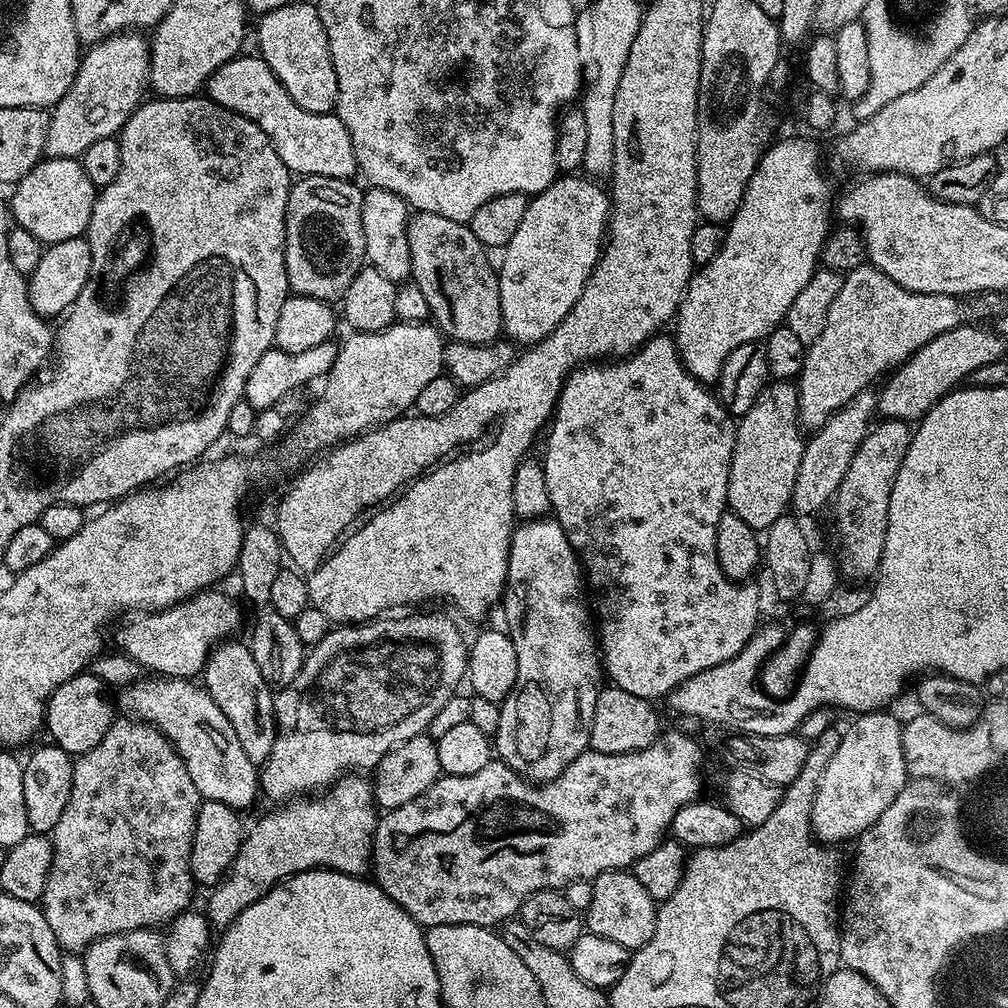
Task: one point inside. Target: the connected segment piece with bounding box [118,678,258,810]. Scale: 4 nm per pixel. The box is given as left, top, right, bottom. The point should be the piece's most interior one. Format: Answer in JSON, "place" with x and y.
{"place":[184,713]}

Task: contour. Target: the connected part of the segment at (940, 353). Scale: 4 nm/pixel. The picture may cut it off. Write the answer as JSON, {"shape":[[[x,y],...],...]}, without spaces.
{"shape":[[[975,323],[959,324],[938,338],[930,338],[909,359],[904,361],[887,377],[884,390],[876,398],[876,407],[881,417],[890,420],[918,422],[942,397],[957,386],[963,385],[978,366],[1005,359],[1006,342],[991,327],[978,328]]]}

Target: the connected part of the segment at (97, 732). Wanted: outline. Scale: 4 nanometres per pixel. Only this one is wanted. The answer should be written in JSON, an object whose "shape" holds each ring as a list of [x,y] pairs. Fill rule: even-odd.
{"shape":[[[91,671],[79,672],[74,678],[62,682],[48,699],[46,713],[46,732],[49,732],[51,743],[57,748],[66,750],[69,756],[75,758],[83,752],[94,750],[102,738],[110,730],[114,719],[114,700],[107,696],[104,681],[92,675]]]}

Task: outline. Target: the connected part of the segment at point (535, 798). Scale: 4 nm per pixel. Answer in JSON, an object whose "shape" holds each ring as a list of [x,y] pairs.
{"shape":[[[665,731],[656,743],[637,752],[626,754],[602,754],[591,750],[583,752],[578,758],[574,758],[574,762],[570,762],[570,766],[566,766],[566,770],[562,770],[562,774],[558,774],[554,780],[540,783],[525,780],[499,758],[489,760],[486,766],[482,766],[482,770],[478,770],[478,774],[441,775],[440,779],[432,783],[425,792],[418,794],[418,798],[406,802],[406,806],[387,809],[377,819],[376,833],[372,839],[371,862],[375,883],[380,885],[386,895],[394,898],[394,902],[398,902],[398,906],[402,906],[402,910],[406,910],[410,918],[414,918],[425,929],[443,924],[473,924],[495,929],[513,919],[526,902],[526,898],[530,898],[530,894],[547,888],[563,890],[575,880],[593,881],[604,872],[628,870],[637,860],[650,854],[650,850],[654,850],[669,835],[674,814],[678,814],[678,810],[682,810],[701,795],[700,767],[704,764],[704,754],[706,755],[705,749],[697,737],[695,740],[684,732]]]}

